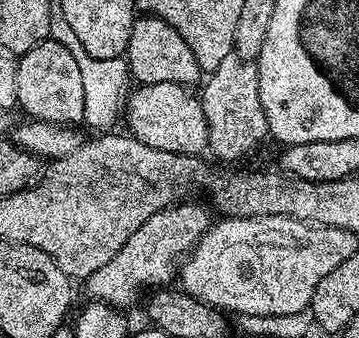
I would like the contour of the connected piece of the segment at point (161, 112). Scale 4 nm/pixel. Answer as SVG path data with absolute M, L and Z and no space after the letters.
M144 83L134 89L136 91L132 93L131 100L129 100L129 95L125 103L125 119L127 115L126 130L136 139L153 149L165 149L165 153L202 156L208 150L209 129L207 128L203 101L196 92L195 95L191 92L194 90L190 86L182 83Z

